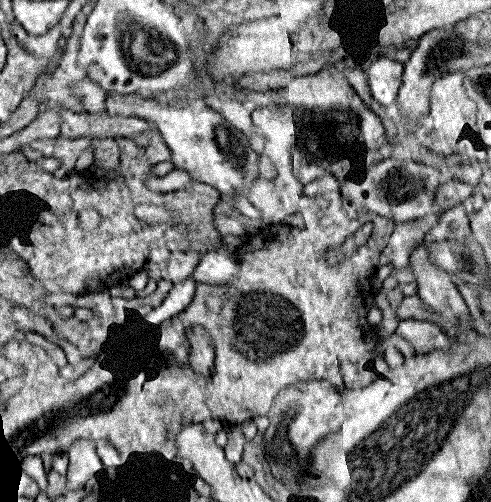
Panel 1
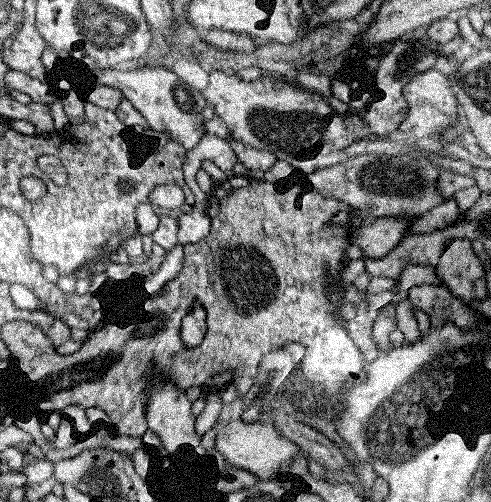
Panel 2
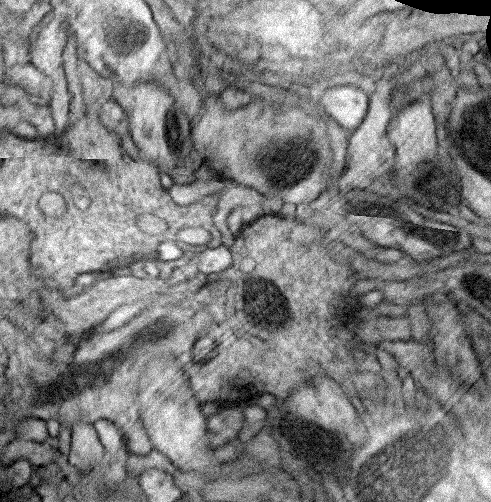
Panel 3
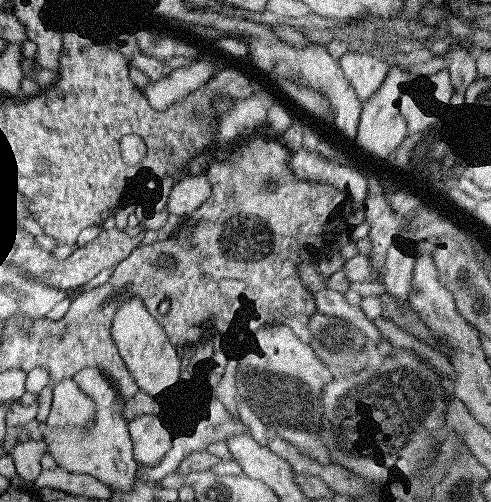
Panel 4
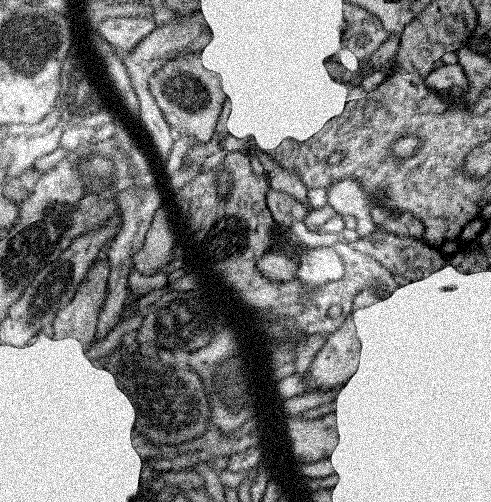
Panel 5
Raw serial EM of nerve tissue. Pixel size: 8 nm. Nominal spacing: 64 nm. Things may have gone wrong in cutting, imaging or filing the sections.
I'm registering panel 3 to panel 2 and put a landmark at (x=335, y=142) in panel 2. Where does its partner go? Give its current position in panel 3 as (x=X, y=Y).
(x=326, y=167)

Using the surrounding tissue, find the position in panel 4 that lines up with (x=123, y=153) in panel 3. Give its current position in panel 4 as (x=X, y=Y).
(x=131, y=70)

